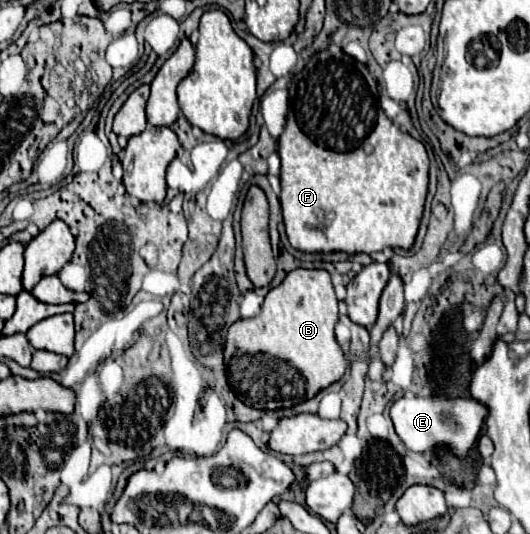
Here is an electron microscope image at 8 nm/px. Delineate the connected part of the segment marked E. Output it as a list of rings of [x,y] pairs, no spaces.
[[[405,393],[403,397],[395,399],[391,405],[391,419],[399,439],[411,451],[427,451],[437,445],[447,445],[453,455],[465,457],[469,449],[475,445],[483,419],[487,415],[485,405],[475,399],[427,399],[415,397],[413,393]]]

